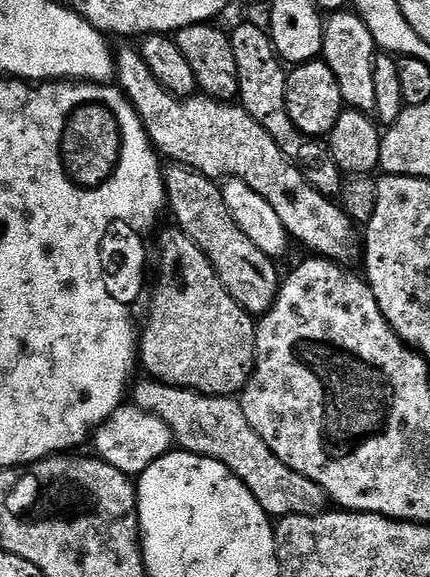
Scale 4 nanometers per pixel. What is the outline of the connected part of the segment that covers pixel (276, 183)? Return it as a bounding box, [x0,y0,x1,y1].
[116,50,354,260]

